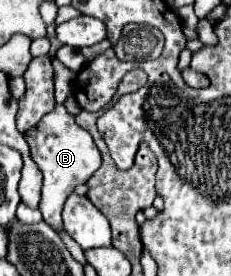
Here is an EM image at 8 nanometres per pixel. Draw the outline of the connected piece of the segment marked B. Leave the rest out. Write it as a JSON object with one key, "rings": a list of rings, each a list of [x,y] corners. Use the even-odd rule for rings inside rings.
{"rings":[[[57,104],[53,112],[45,114],[43,120],[25,134],[27,144],[31,148],[31,158],[43,172],[43,192],[41,192],[41,204],[39,210],[43,214],[43,220],[53,226],[55,230],[61,228],[61,210],[69,194],[73,194],[75,186],[85,184],[87,178],[99,168],[101,154],[87,130],[83,130],[75,118],[65,110],[63,104]]]}

